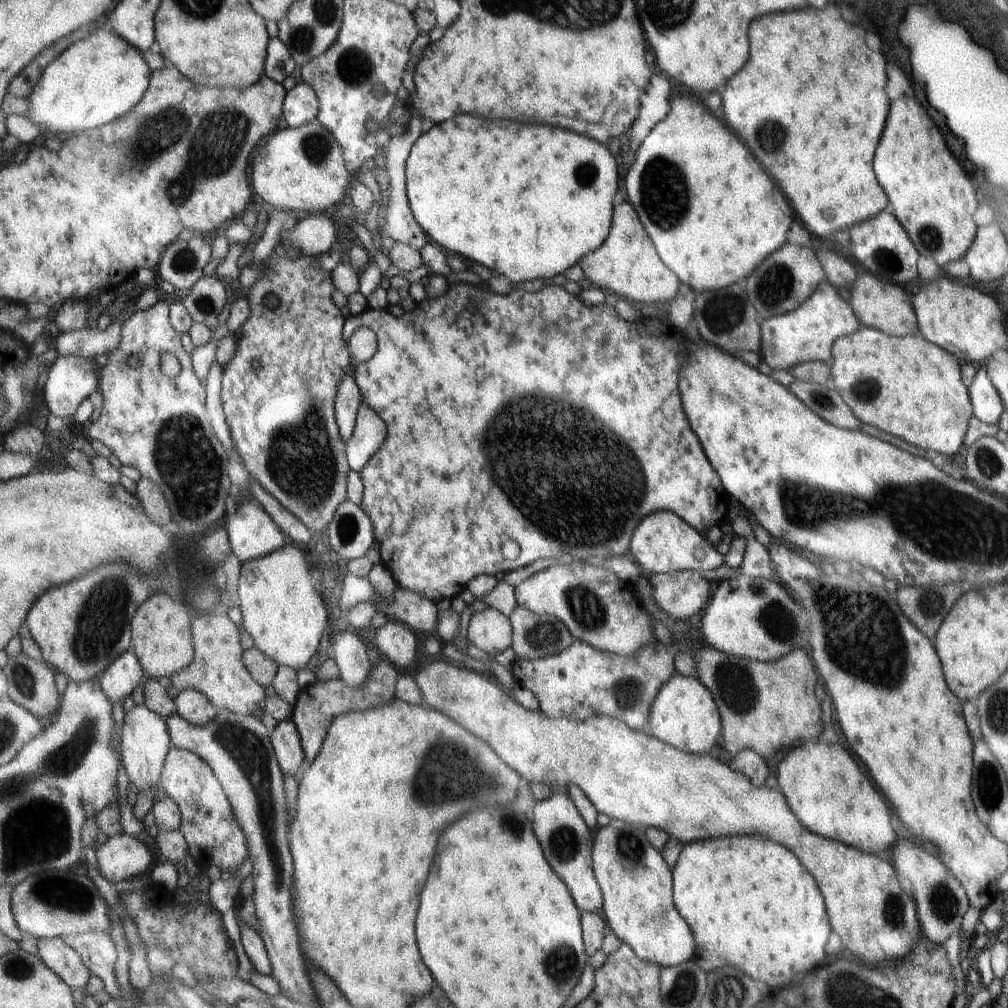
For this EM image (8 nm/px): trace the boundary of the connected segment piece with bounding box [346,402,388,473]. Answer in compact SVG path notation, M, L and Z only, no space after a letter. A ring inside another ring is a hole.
M362 402L360 414L356 418L356 430L352 440L346 442L346 454L353 470L362 472L370 458L384 446L388 438L386 422L370 408L368 402Z

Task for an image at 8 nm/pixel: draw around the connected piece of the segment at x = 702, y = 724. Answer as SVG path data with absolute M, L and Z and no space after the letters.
M676 674L664 688L652 716L654 735L690 754L706 754L720 734L720 710L712 692L699 679Z

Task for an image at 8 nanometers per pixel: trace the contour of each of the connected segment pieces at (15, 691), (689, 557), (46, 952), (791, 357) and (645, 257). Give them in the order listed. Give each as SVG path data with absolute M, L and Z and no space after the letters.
M25 652L8 660L4 667L10 682L9 695L14 702L40 718L54 719L62 708L56 669L46 660L30 658Z
M670 511L654 513L641 522L634 535L631 552L636 563L650 575L682 571L712 574L722 566L722 556L716 552L716 548L706 538L702 538L685 518Z
M64 937L38 939L38 946L41 959L61 975L73 990L83 990L85 993L93 974L76 949L70 948Z
M827 280L810 295L796 310L760 320L762 346L759 354L762 360L774 370L787 370L798 363L822 361L830 363L832 345L841 336L854 334L860 322L850 305L846 303L838 290Z
M626 201L615 210L613 233L600 250L582 258L582 268L587 276L607 292L624 295L635 301L656 304L680 294L682 279L661 257L653 238L646 232L636 208Z

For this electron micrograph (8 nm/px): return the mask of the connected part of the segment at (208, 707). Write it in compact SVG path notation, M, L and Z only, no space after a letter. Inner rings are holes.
M196 688L180 691L175 701L178 712L196 726L210 724L219 713L217 706L208 698L208 695Z

